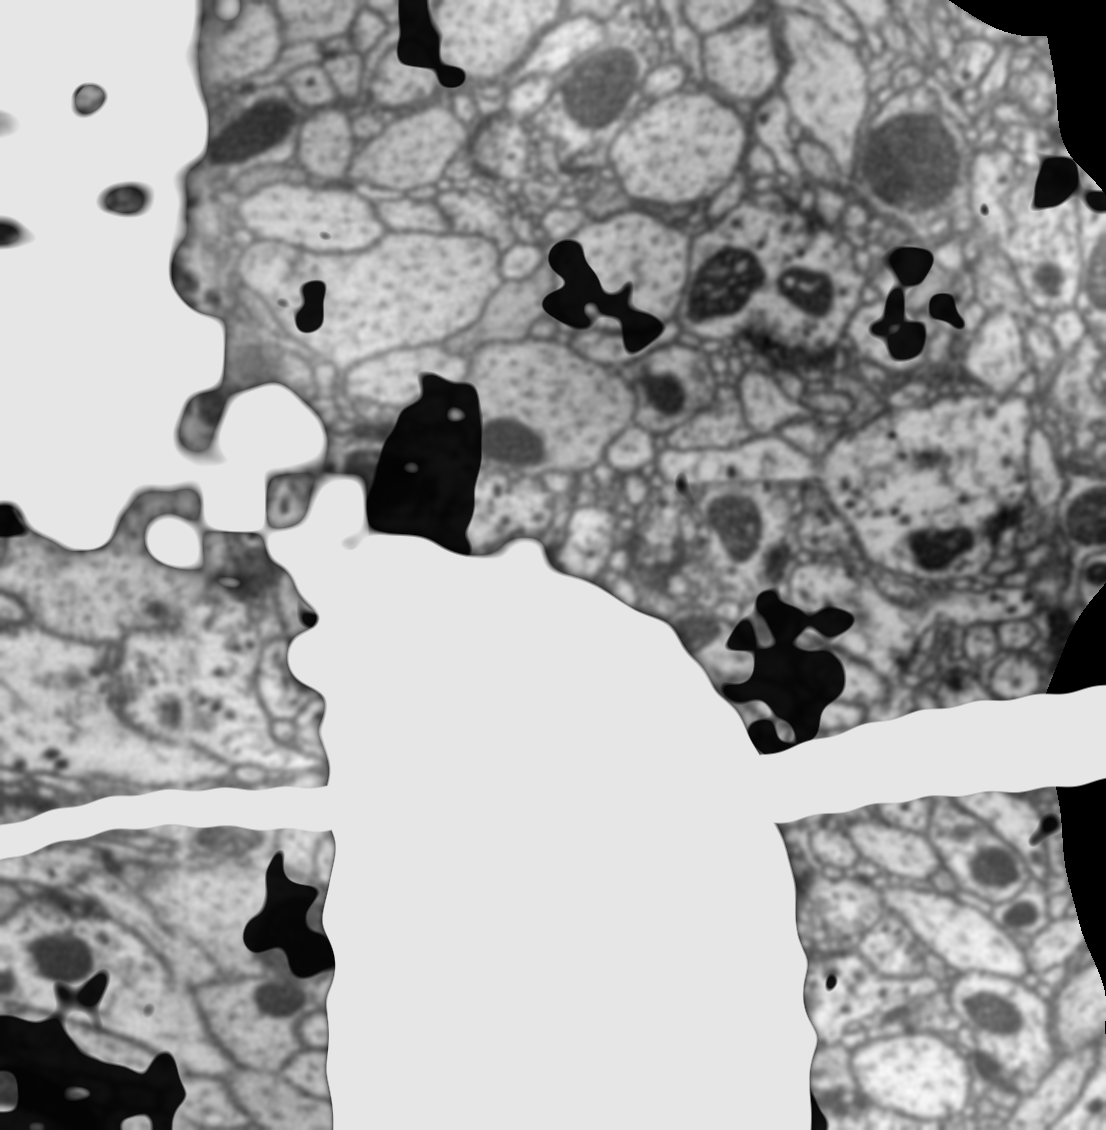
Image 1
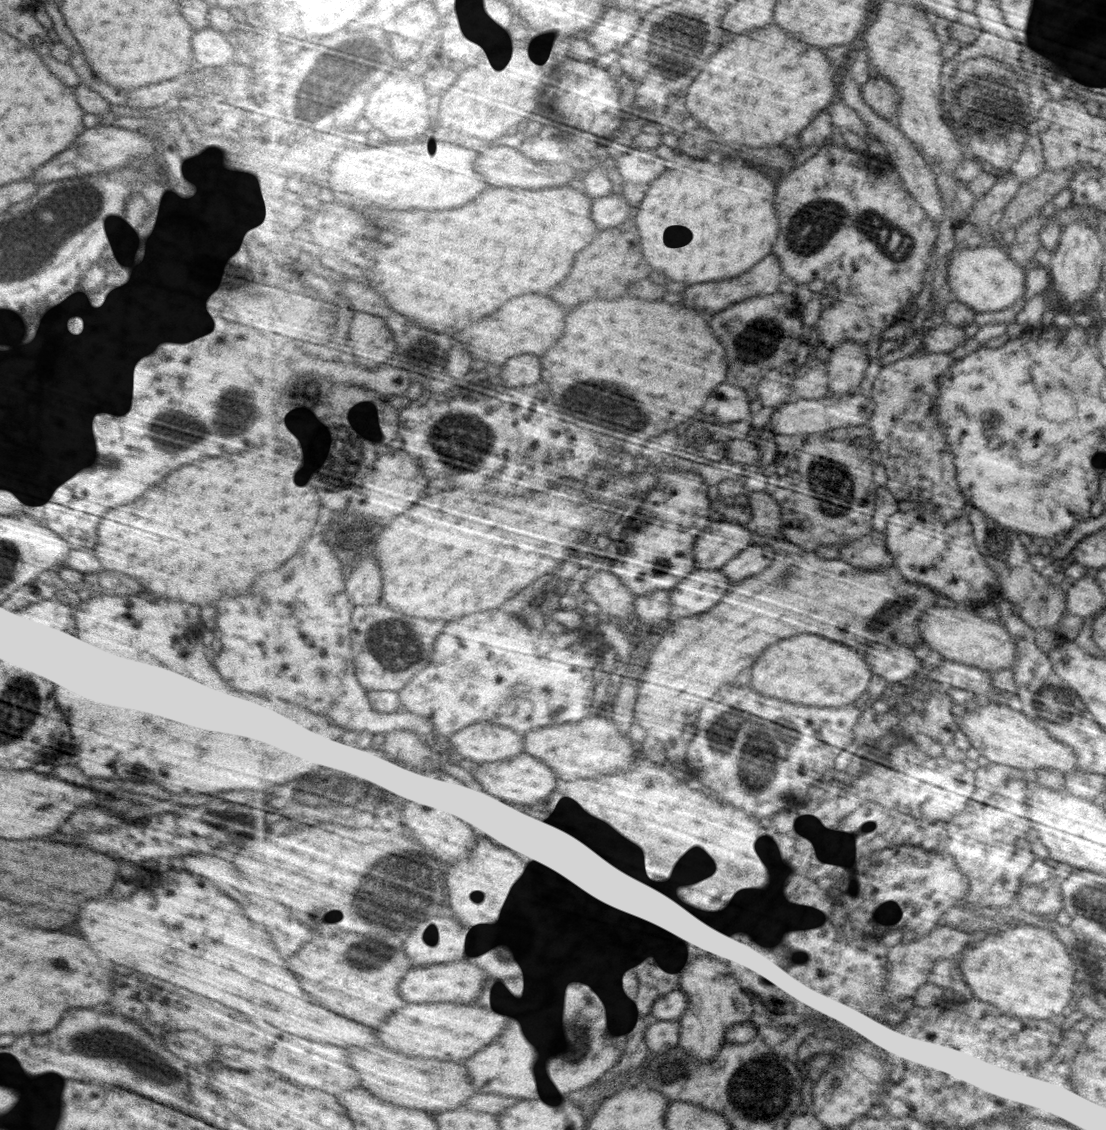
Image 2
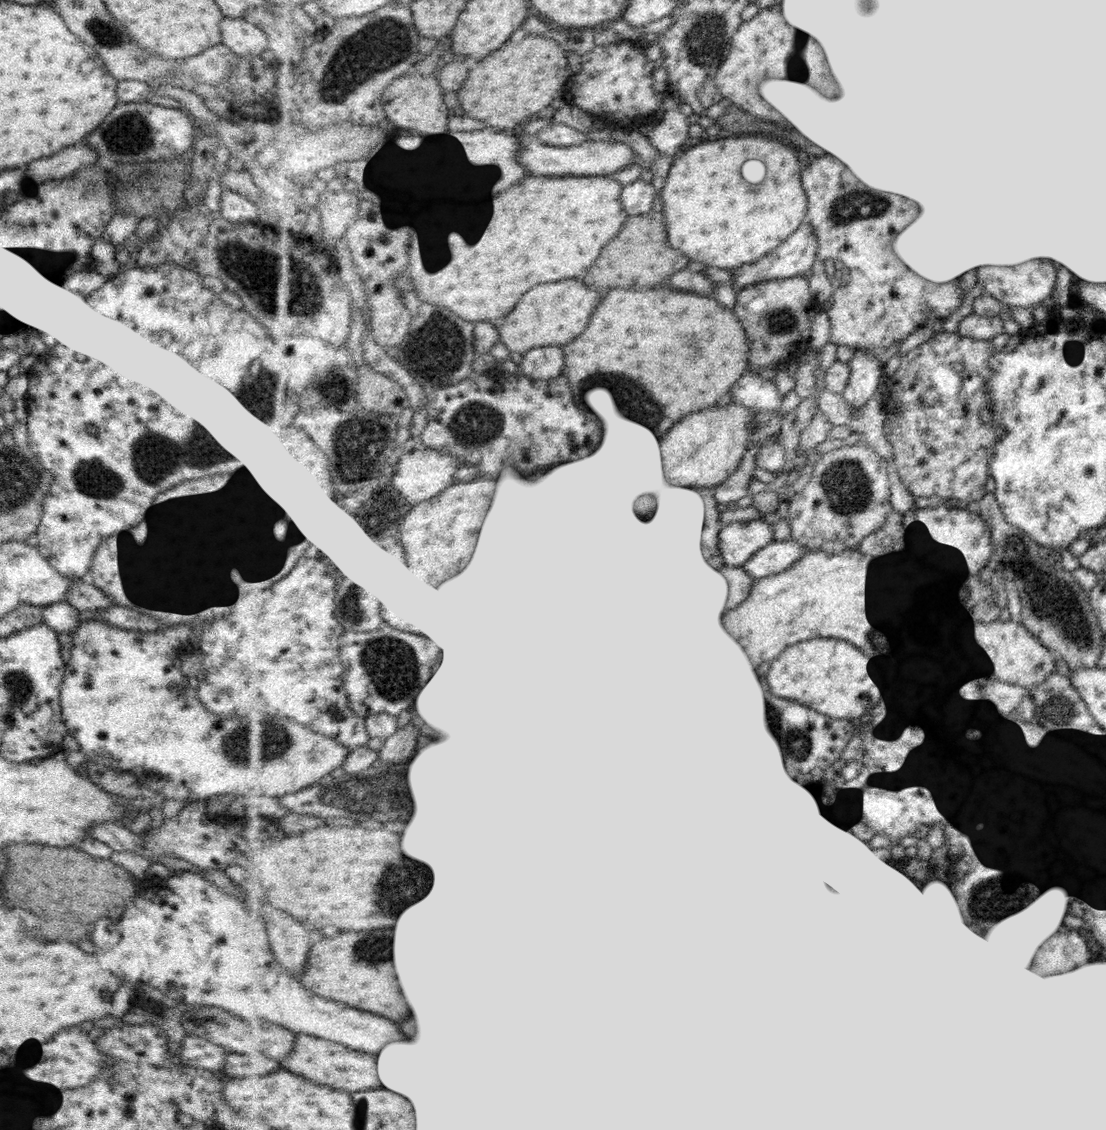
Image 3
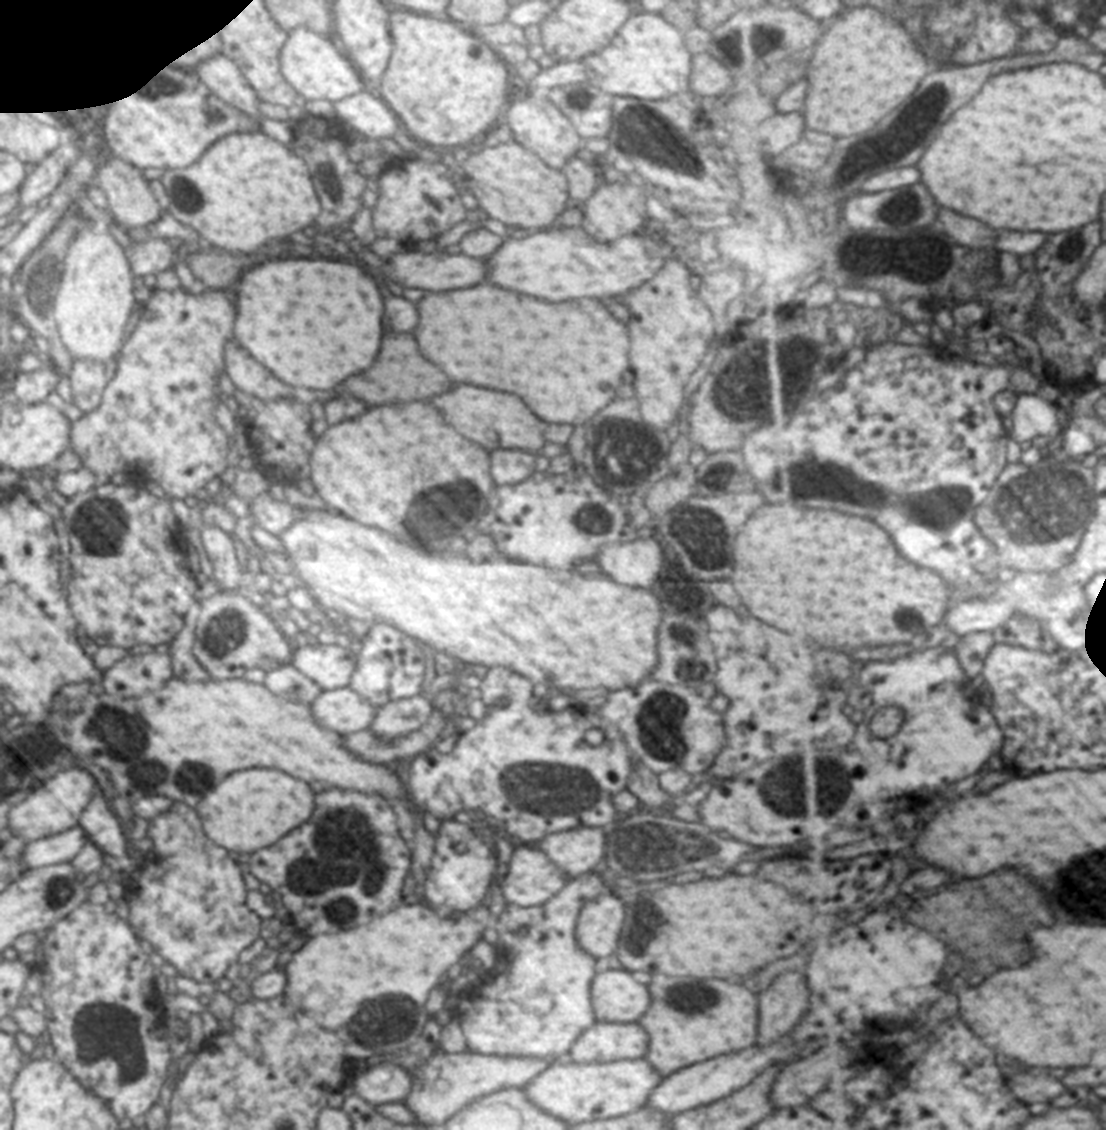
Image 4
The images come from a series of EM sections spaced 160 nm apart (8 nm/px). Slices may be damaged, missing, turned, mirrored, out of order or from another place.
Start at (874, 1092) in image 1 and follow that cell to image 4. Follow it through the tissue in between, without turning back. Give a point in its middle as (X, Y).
(54, 1117)

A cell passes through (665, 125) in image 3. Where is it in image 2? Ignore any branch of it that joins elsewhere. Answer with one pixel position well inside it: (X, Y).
(643, 166)

